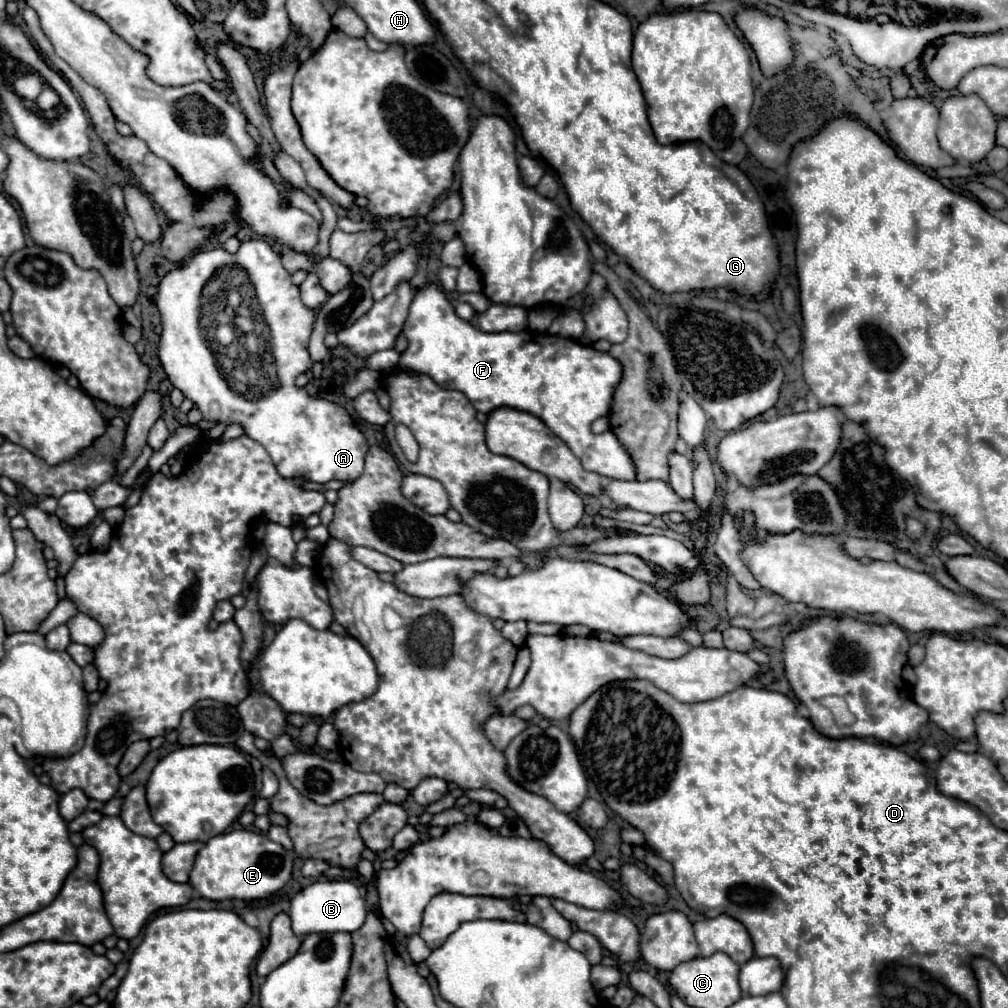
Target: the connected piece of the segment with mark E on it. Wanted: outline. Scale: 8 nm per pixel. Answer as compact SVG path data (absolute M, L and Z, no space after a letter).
M234 829L214 835L202 845L190 871L190 885L208 901L224 901L232 897L246 901L264 899L288 883L292 875L292 863L294 853L270 841L266 835L248 829Z

